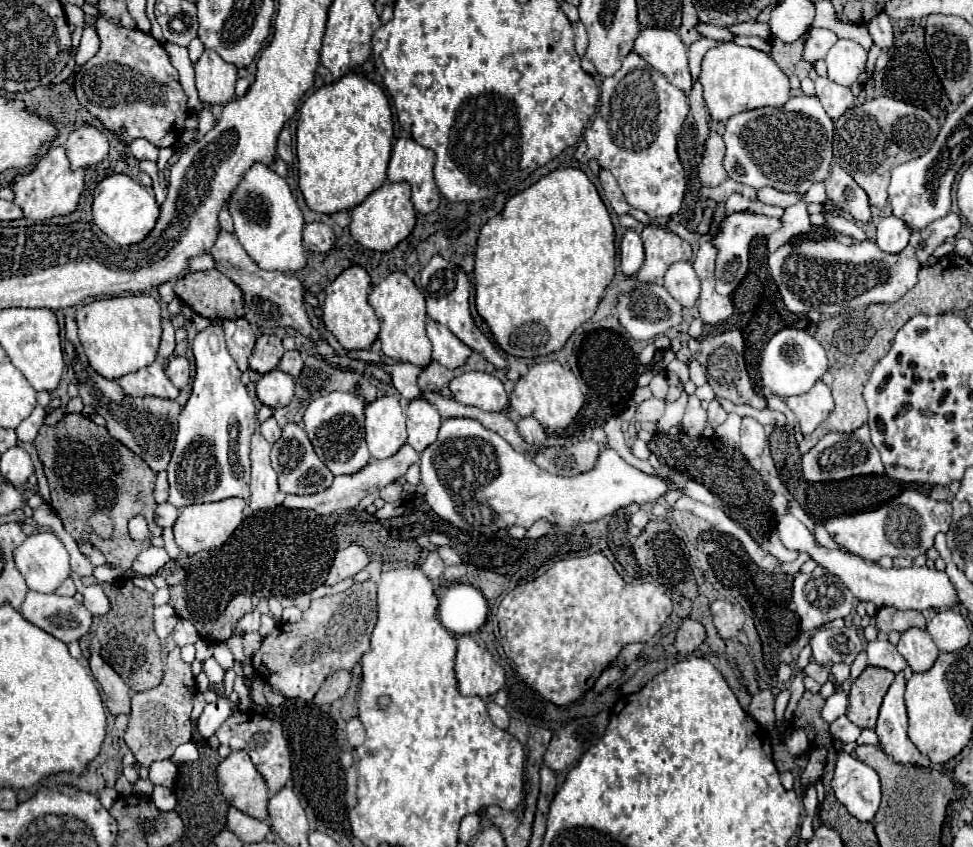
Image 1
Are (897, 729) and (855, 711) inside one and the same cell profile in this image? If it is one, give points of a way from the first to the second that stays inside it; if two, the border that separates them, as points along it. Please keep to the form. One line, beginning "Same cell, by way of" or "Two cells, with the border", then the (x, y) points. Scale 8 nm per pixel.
Two cells, with the border (874, 729), (883, 699), (891, 683), (894, 681), (895, 674)

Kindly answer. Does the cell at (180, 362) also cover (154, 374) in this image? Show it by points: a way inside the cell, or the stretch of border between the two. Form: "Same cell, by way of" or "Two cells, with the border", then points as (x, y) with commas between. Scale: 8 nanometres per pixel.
Two cells, with the border (165, 363), (166, 376), (169, 377), (171, 383), (173, 383), (173, 385), (176, 385), (180, 390)

